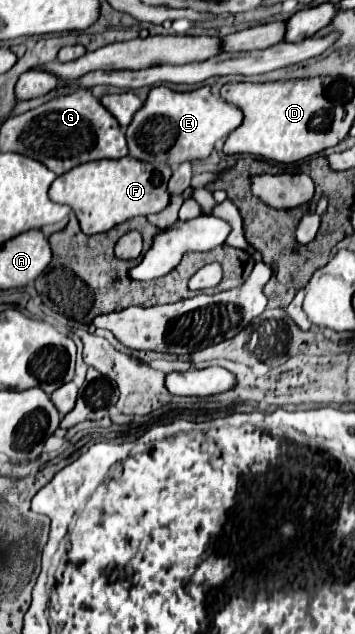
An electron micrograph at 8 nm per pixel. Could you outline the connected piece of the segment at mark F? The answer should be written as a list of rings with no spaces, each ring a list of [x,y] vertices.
[[[132,156],[120,160],[98,160],[72,168],[56,178],[50,186],[50,198],[58,204],[68,204],[80,220],[84,234],[102,234],[136,216],[158,214],[168,206],[168,180],[172,168],[166,164],[146,164]]]

